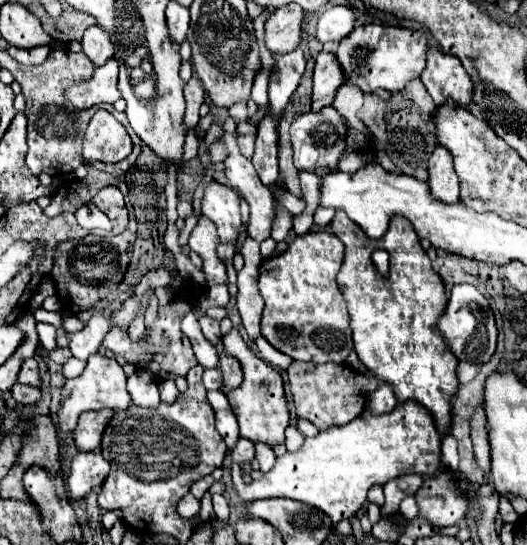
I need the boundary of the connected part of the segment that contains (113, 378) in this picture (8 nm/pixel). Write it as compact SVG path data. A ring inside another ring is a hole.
M92 354L88 358L88 364L80 378L66 380L62 392L64 392L64 402L60 406L62 412L56 414L56 430L60 432L74 432L78 424L78 416L84 410L102 410L102 408L114 408L114 410L126 410L132 404L132 398L126 390L126 380L128 376L124 374L122 366L116 362L116 358L108 358L102 354Z

